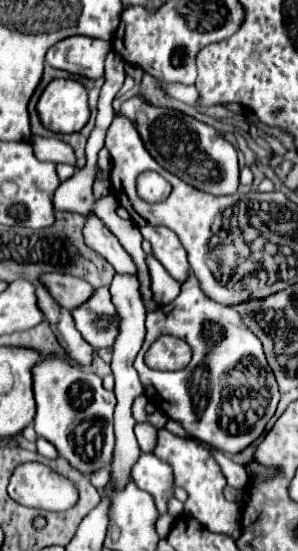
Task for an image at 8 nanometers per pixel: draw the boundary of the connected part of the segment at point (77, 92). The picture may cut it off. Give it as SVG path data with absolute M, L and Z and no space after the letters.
M53 79L39 103L41 123L53 133L77 133L89 121L87 89L75 79Z

